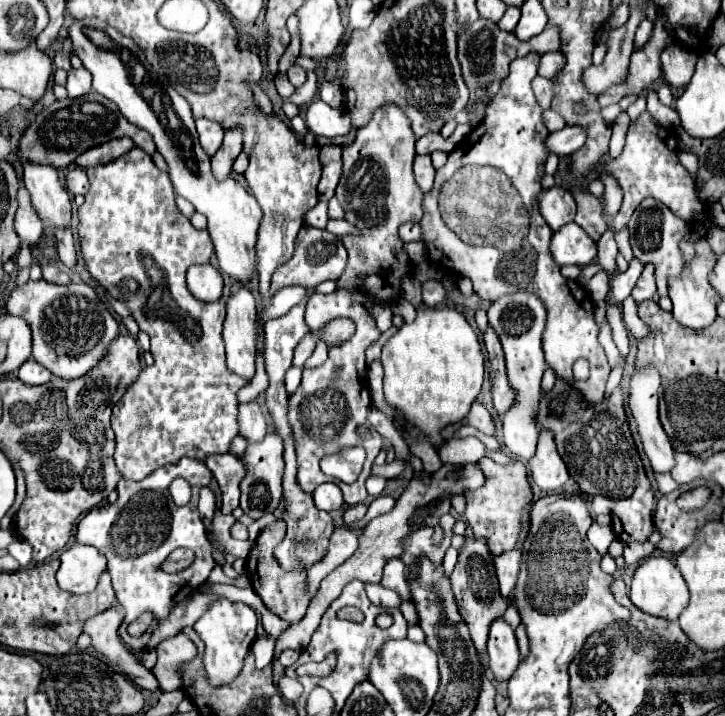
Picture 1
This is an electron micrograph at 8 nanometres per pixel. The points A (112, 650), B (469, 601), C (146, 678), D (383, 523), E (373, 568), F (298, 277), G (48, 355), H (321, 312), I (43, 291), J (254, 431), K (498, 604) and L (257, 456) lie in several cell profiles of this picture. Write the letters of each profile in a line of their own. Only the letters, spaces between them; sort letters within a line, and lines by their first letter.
A C
B K
D E
F
G I
H
J
L

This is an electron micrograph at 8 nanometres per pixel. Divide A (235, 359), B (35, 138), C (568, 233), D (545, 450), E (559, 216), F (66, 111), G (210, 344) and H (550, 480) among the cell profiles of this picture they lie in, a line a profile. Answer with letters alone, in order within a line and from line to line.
A
B F
C
D H
E
G

